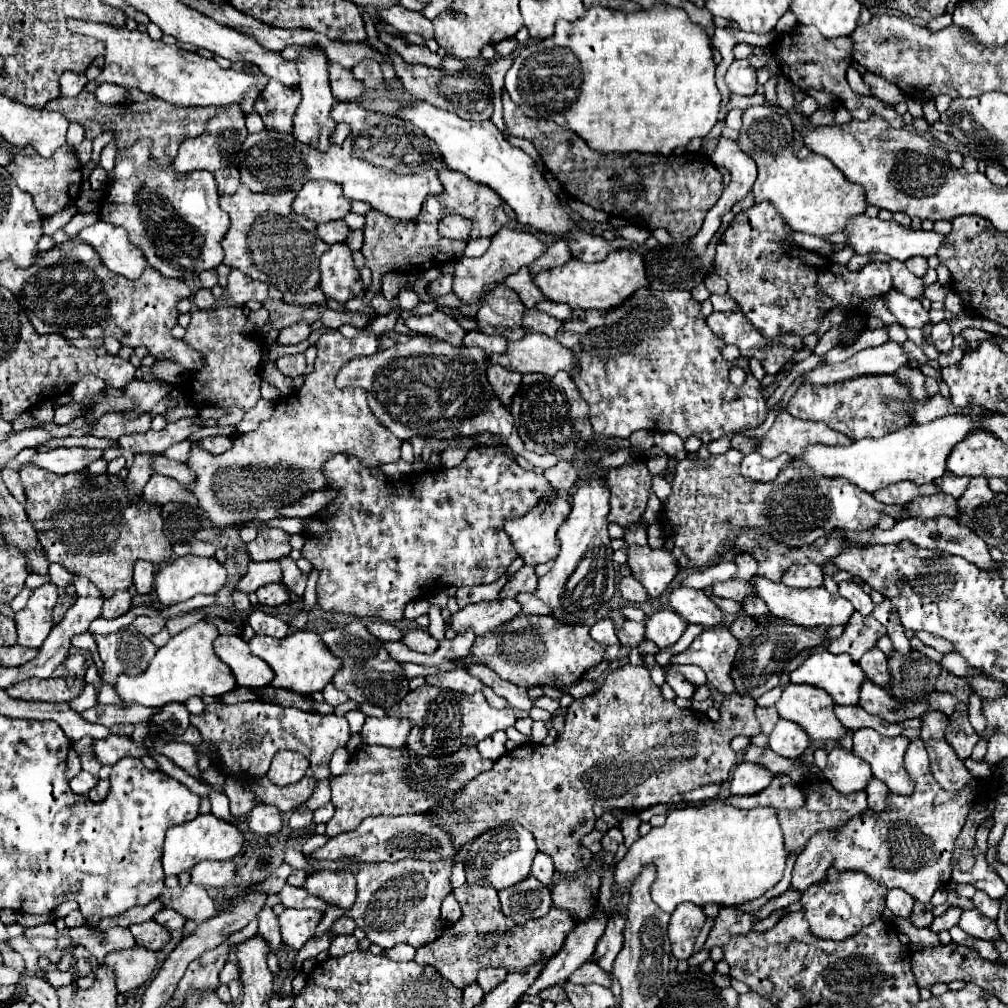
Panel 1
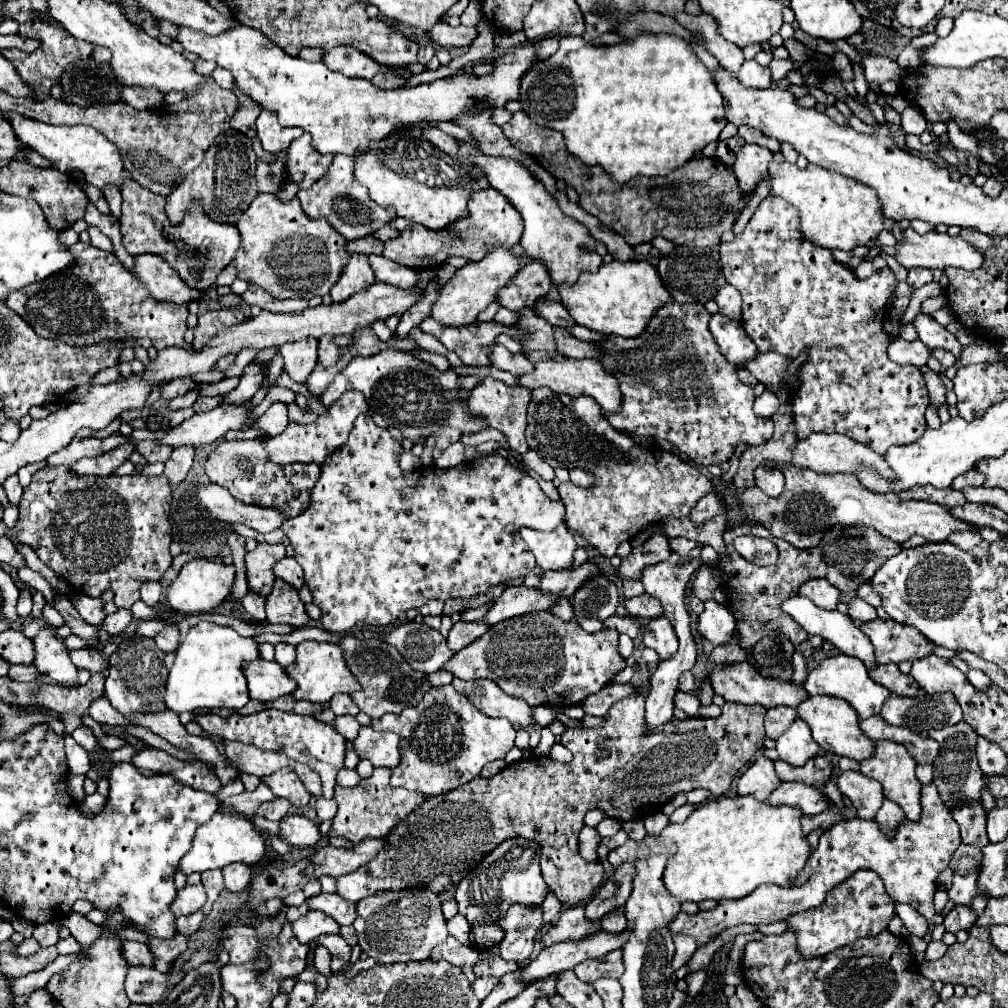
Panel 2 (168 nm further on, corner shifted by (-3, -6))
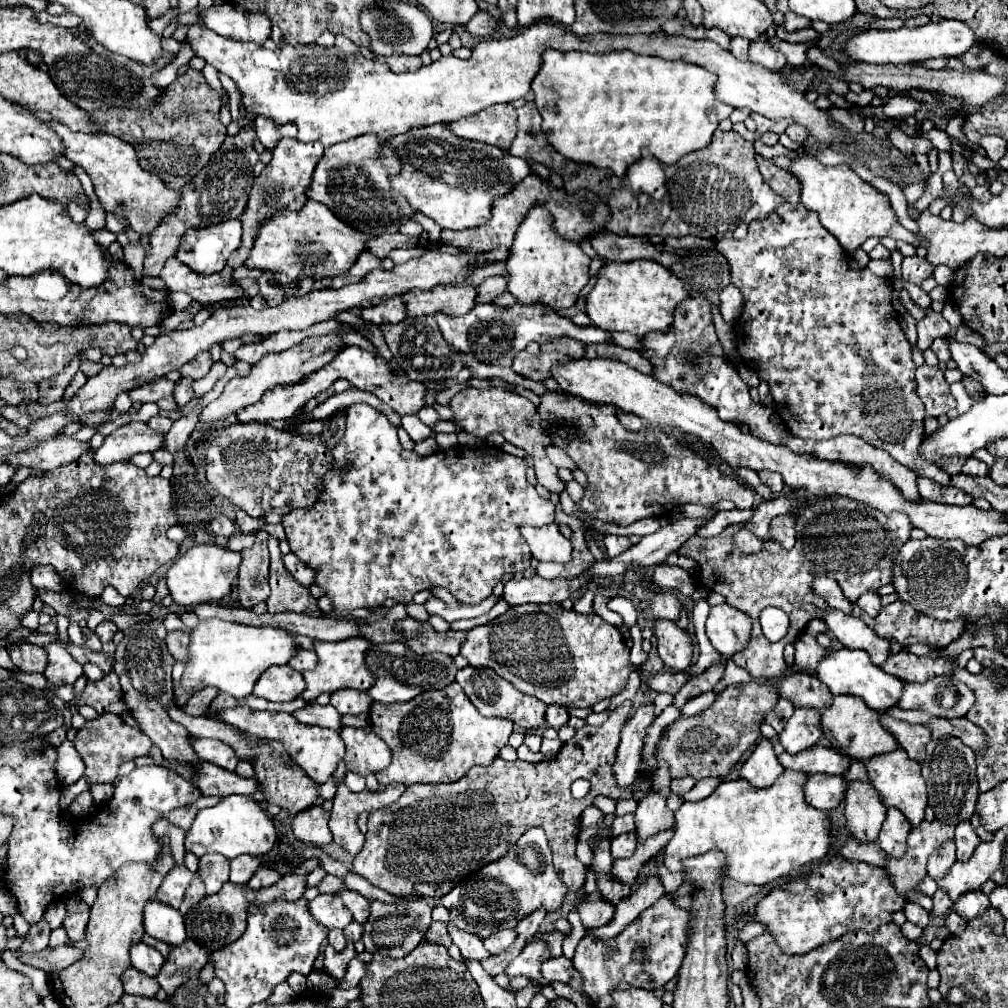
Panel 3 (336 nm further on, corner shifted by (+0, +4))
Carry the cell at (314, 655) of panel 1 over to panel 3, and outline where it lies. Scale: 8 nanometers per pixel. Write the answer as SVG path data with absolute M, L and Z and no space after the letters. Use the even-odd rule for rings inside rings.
M349 638L349 640L341 640L341 642L315 642L315 652L319 656L319 664L317 664L317 670L303 672L307 688L301 694L301 698L305 698L307 702L313 702L323 692L333 694L333 692L343 690L343 688L369 690L377 678L365 664L365 656L371 648L373 648L371 642L365 638ZM357 682L369 682L369 686L361 686Z

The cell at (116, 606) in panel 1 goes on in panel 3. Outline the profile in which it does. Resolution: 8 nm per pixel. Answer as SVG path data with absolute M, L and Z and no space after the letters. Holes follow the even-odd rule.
M105 620L105 622L101 622L97 628L95 628L95 634L99 636L99 640L105 644L105 642L111 642L113 640L113 636L115 636L115 632L117 632L117 626L111 622L111 620Z

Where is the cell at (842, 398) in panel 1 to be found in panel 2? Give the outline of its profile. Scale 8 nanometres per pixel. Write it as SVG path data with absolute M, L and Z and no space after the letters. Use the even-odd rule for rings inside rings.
M766 196L744 232L732 242L720 244L724 278L742 294L742 326L756 342L758 350L774 350L796 358L802 352L802 346L810 348L810 356L800 368L800 388L792 394L798 438L806 438L812 432L836 432L870 446L878 454L884 454L892 444L910 444L926 430L924 410L930 400L922 372L916 366L894 364L886 356L890 338L882 330L882 324L888 318L886 304L894 294L898 280L890 268L882 268L866 280L856 278L850 268L832 258L832 252L804 240L798 224L800 216L792 204L780 196Z

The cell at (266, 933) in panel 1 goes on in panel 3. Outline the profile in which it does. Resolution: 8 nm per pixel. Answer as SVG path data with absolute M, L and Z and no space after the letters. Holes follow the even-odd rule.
M261 866L261 868L255 872L255 876L249 880L247 886L253 888L253 890L261 890L261 888L273 886L279 878L281 878L281 874L279 874L277 870L273 870L273 868L269 868L269 866Z

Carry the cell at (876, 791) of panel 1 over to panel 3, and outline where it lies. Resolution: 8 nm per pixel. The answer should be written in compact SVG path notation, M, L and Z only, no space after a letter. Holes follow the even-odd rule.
M897 808L889 810L887 820L879 834L879 846L891 858L901 858L901 854L905 854L905 842L907 842L909 830L911 830L911 824L907 822L907 818Z

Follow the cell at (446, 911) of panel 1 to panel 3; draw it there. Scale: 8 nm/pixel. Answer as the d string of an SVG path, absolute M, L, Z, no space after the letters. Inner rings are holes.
M453 922L447 924L447 932L451 934L453 944L461 950L461 956L463 956L463 958L467 958L467 960L485 960L485 958L491 956L491 954L485 950L483 940L479 940L479 938L473 936L473 934L467 934L467 932L459 930Z

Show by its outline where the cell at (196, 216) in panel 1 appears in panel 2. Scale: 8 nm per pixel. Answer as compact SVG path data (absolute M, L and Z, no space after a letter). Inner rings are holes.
M126 180L122 186L122 216L118 218L120 222L120 232L122 232L122 246L132 254L156 254L162 260L168 262L170 268L178 272L178 276L190 286L200 292L206 288L214 286L216 276L224 266L228 266L240 246L240 234L232 224L220 224L212 222L212 218L204 216L200 212L200 204L184 216L182 224L174 226L168 224L168 216L164 212L166 196L148 192L142 188L138 182Z

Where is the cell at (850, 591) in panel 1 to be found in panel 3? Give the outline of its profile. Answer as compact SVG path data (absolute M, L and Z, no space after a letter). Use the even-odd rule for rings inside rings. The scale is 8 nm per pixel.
M865 592L861 594L861 598L855 602L863 612L867 612L869 616L877 616L881 612L881 602L879 602L879 594L877 592Z

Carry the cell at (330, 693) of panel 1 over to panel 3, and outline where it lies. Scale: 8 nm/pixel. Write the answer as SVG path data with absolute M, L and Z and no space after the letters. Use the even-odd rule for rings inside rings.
M337 690L331 694L331 706L341 714L361 714L371 710L373 700L367 692L359 690Z

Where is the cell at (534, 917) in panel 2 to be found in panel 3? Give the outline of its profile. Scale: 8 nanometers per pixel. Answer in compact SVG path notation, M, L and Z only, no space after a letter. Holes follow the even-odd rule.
M499 930L499 932L491 934L491 938L483 940L483 944L491 954L501 954L513 944L515 938L517 938L517 934L513 930Z

